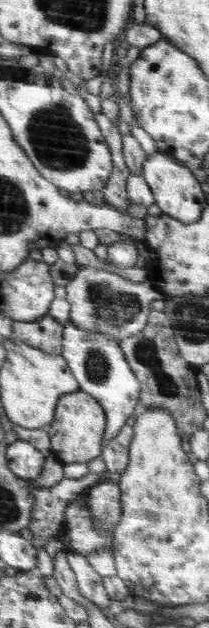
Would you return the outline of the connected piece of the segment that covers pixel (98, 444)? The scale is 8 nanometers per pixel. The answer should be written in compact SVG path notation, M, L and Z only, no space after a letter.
M82 389L65 394L59 402L56 421L49 425L52 453L65 463L89 463L104 454L105 434L108 431L108 413L96 397Z

